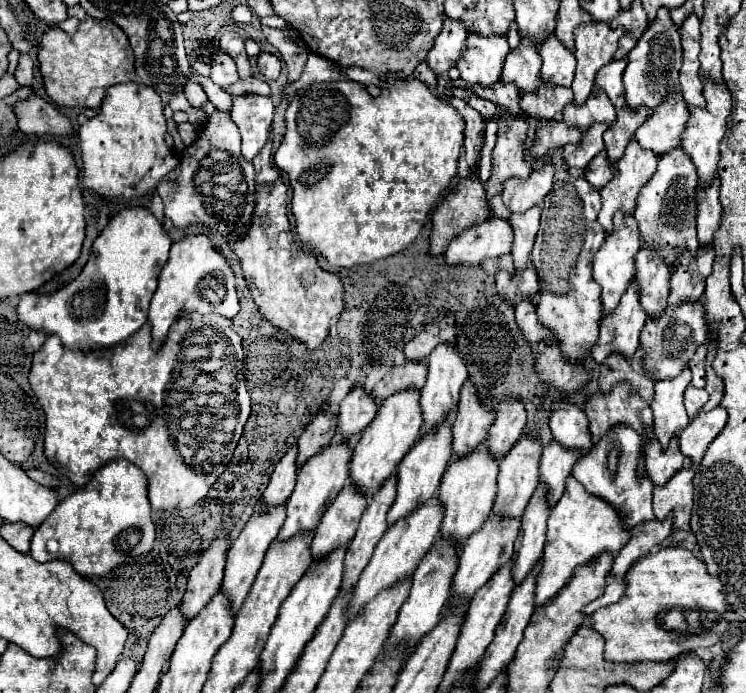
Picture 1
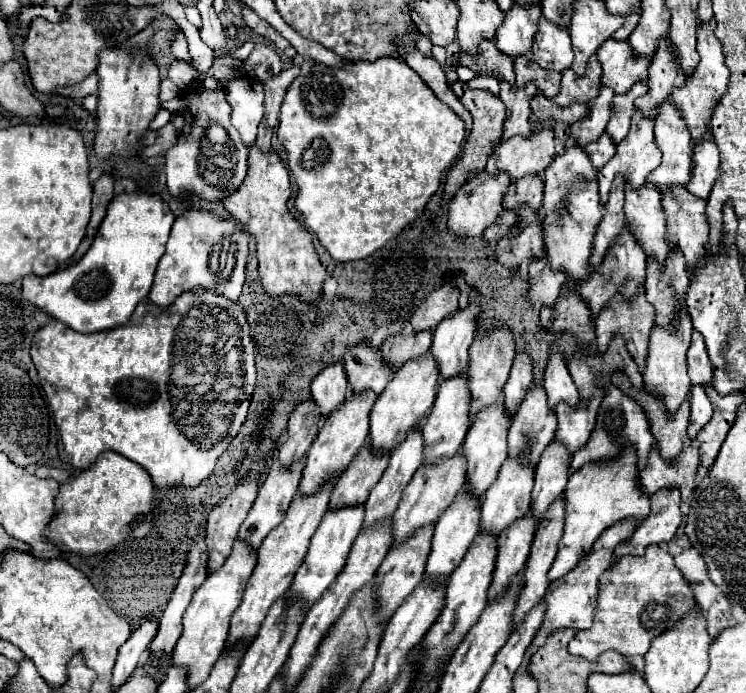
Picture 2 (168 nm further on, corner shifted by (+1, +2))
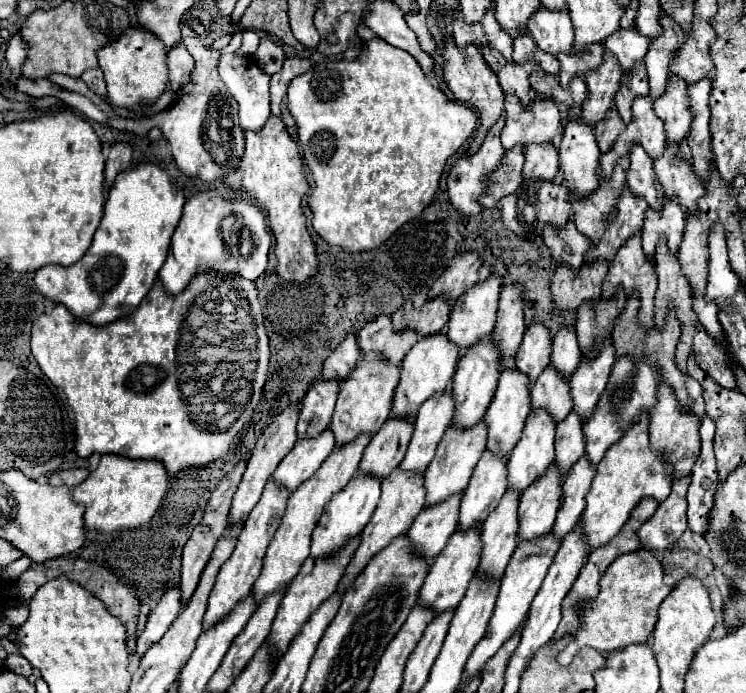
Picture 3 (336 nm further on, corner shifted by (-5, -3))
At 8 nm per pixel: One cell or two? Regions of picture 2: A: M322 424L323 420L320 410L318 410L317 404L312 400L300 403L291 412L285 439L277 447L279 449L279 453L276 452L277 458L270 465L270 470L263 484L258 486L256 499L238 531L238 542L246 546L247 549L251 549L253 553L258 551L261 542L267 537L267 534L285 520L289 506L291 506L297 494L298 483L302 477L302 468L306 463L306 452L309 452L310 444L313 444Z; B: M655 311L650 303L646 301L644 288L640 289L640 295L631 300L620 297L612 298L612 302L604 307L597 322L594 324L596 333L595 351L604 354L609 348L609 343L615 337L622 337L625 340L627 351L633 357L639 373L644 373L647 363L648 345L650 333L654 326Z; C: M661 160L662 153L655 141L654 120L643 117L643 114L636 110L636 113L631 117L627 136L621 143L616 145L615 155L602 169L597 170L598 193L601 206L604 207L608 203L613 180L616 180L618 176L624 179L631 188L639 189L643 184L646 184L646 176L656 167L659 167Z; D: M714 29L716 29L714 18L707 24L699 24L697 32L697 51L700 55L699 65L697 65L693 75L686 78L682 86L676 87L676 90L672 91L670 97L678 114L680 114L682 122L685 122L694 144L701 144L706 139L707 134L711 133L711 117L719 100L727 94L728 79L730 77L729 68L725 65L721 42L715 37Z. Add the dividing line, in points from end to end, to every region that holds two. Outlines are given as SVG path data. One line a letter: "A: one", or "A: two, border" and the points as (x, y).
A: two, border (304, 457), (290, 468), (283, 468), (276, 460)
B: one
C: one
D: one

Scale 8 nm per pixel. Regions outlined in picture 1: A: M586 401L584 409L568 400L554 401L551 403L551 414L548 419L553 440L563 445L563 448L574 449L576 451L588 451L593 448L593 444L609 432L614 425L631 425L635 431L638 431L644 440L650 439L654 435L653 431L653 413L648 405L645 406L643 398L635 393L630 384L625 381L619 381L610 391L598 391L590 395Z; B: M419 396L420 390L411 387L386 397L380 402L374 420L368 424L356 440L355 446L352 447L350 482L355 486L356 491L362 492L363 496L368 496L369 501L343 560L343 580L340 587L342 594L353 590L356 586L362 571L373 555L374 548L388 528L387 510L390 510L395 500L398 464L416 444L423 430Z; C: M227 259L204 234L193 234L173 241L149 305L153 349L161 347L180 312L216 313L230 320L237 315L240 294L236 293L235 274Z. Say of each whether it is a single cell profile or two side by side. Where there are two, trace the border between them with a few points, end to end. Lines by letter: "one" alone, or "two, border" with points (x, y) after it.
A: two, border (583, 409), (588, 420), (589, 434), (594, 442)
B: two, border (395, 476), (390, 476), (369, 498)
C: one

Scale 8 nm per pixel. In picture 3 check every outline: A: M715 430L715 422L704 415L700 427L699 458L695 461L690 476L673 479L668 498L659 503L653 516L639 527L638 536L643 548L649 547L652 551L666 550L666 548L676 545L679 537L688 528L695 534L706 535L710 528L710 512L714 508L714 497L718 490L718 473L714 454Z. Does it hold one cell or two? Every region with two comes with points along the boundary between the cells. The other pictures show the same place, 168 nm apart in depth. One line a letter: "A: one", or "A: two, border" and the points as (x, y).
A: two, border (690, 476), (685, 496), (687, 500), (685, 515), (688, 527)

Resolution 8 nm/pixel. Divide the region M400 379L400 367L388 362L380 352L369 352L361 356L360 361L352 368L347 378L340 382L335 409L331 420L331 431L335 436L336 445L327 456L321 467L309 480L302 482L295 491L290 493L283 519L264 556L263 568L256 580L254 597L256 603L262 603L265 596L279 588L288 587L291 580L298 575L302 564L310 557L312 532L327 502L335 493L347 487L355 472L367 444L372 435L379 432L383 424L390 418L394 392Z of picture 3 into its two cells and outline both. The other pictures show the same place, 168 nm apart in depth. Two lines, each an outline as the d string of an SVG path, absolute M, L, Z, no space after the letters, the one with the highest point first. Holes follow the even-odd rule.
M369 352L361 356L347 378L340 382L335 409L331 420L331 431L336 445L343 445L355 437L369 433L375 435L390 418L394 392L400 379L400 367L388 362L380 352Z
M364 433L346 442L346 444L335 445L331 455L327 456L321 467L317 469L317 472L290 493L283 519L281 519L277 531L275 531L269 547L267 547L259 579L253 585L257 604L262 603L265 596L271 594L271 592L278 591L279 588L288 587L291 580L294 580L295 576L298 575L302 564L310 557L312 532L319 517L323 514L325 505L335 493L347 487L347 482L358 471L363 452L371 438L372 435Z

